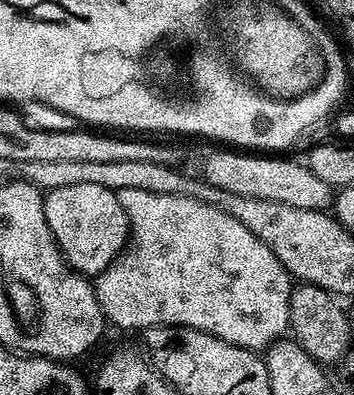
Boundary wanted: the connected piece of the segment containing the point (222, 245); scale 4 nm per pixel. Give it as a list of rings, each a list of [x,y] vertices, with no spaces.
[[[122,188],[116,191],[118,200],[122,204],[122,212],[128,217],[128,244],[123,252],[114,259],[100,274],[95,275],[94,285],[96,288],[96,299],[100,310],[104,313],[105,323],[121,326],[124,330],[137,330],[143,332],[149,326],[185,326],[206,332],[210,336],[218,336],[218,340],[226,340],[238,348],[246,348],[257,352],[267,351],[273,342],[281,341],[289,333],[290,298],[294,287],[294,279],[285,266],[246,228],[246,224],[219,206],[212,206],[210,203],[200,202],[198,199],[186,195],[159,195],[158,192],[146,192],[137,188]]]

